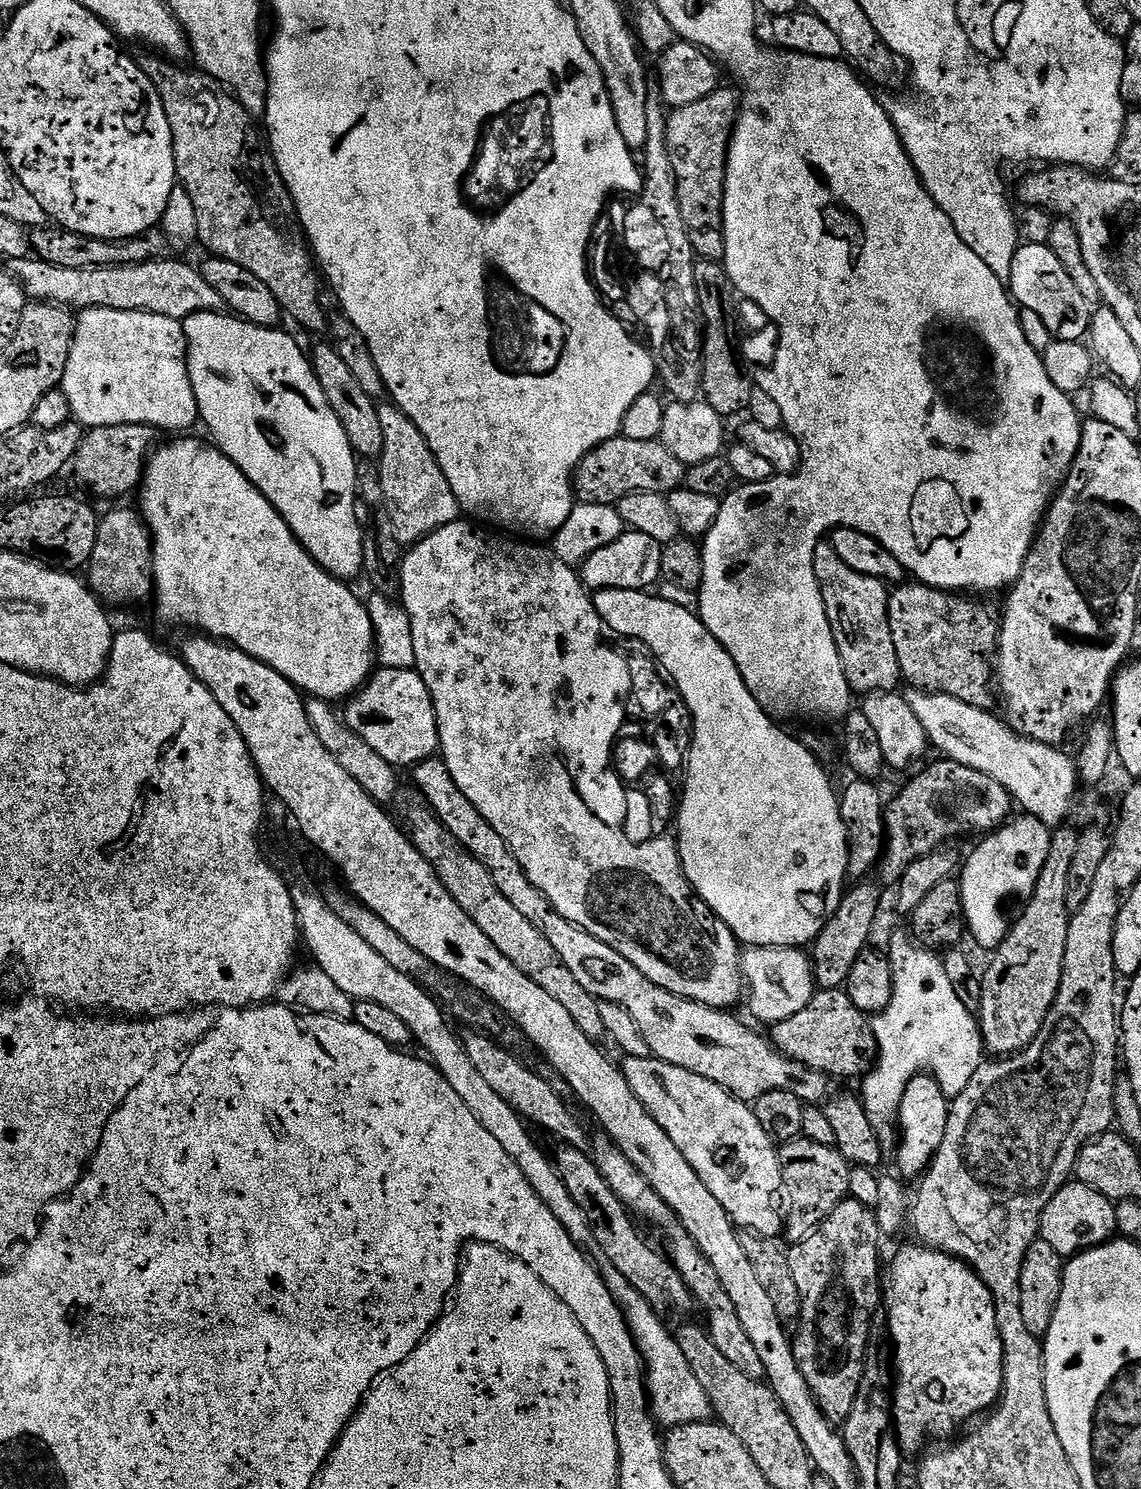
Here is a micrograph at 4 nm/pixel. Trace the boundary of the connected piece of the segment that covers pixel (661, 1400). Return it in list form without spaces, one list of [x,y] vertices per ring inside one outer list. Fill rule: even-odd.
[[[607,1262],[599,1265],[600,1275],[603,1276],[610,1294],[616,1304],[624,1311],[628,1328],[636,1339],[636,1349],[640,1352],[642,1367],[646,1373],[646,1387],[648,1389],[648,1403],[650,1411],[656,1418],[661,1429],[671,1430],[683,1424],[706,1424],[713,1419],[712,1403],[706,1398],[706,1390],[702,1390],[698,1378],[690,1370],[686,1362],[686,1354],[682,1354],[682,1346],[675,1335],[668,1333],[663,1324],[661,1313],[657,1312],[652,1304],[614,1266]]]

